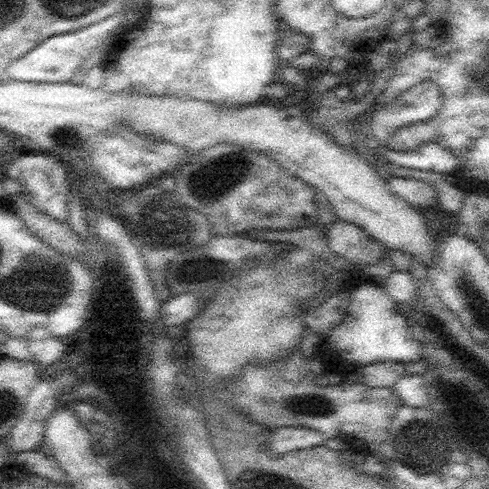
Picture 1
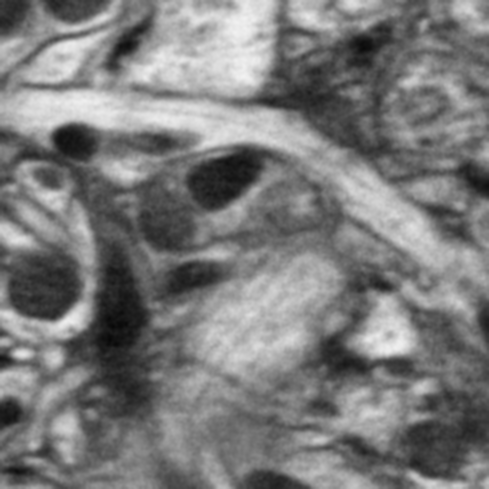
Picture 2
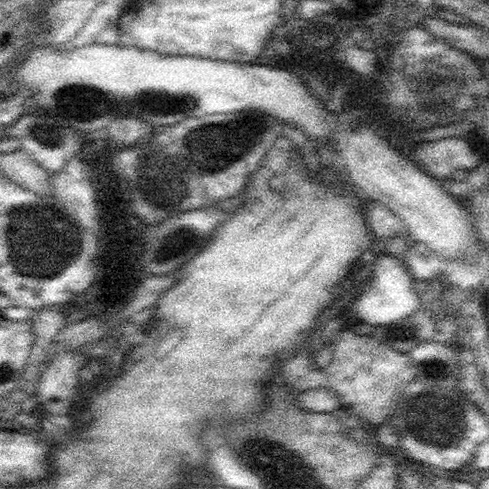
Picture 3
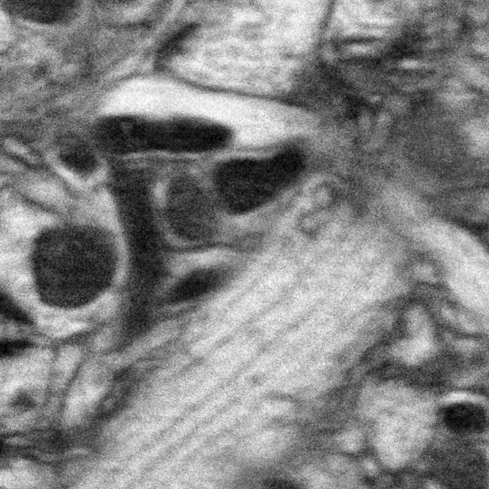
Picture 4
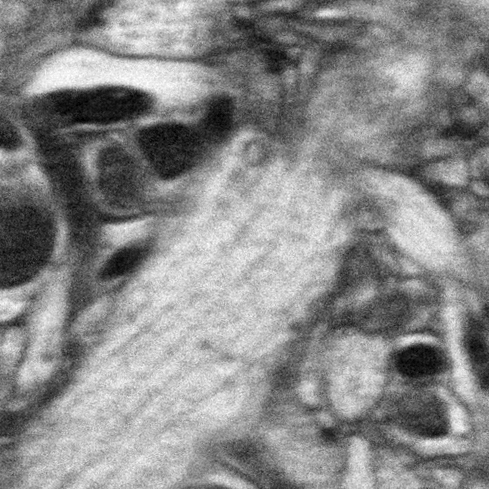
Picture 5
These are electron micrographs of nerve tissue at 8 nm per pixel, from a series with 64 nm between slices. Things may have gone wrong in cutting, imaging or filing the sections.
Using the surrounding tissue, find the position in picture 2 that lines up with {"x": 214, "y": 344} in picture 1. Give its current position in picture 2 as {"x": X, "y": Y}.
{"x": 220, "y": 346}

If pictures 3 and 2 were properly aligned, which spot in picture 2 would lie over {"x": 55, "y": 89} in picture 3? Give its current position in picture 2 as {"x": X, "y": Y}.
{"x": 55, "y": 128}

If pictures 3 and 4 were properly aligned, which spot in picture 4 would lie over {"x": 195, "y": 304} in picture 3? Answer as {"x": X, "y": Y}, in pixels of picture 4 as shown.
{"x": 221, "y": 340}

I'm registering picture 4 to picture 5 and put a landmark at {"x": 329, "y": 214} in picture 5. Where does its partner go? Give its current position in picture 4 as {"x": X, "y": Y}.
{"x": 393, "y": 264}

